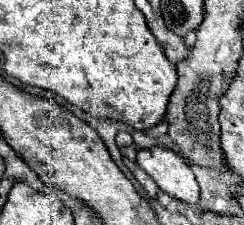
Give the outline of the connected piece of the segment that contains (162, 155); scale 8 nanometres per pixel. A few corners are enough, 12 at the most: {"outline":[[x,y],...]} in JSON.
{"outline":[[174,150],[138,152],[136,162],[168,196],[200,200],[194,172]]}

